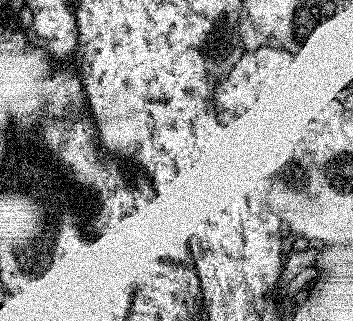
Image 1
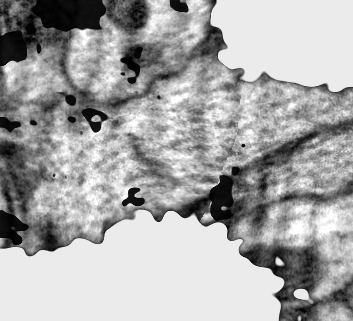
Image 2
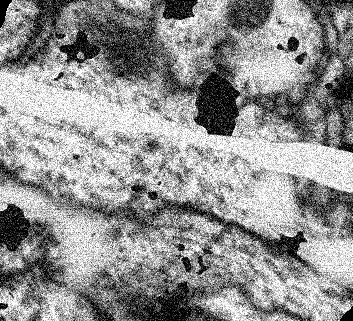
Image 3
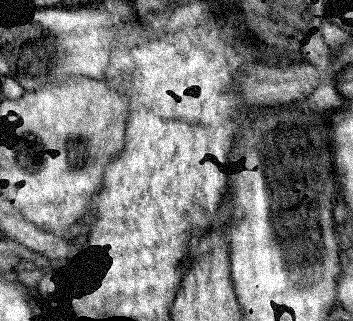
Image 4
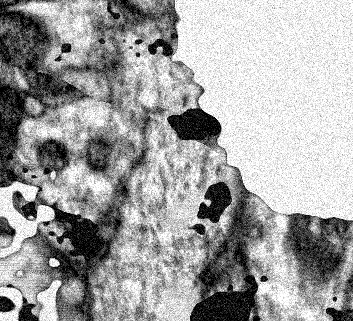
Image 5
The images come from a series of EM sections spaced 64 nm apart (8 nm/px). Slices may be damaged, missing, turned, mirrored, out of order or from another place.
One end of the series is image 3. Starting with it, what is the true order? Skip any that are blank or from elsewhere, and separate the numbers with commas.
3, 1, 2, 4, 5

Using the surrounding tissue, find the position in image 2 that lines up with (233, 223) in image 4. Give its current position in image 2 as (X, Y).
(260, 209)

